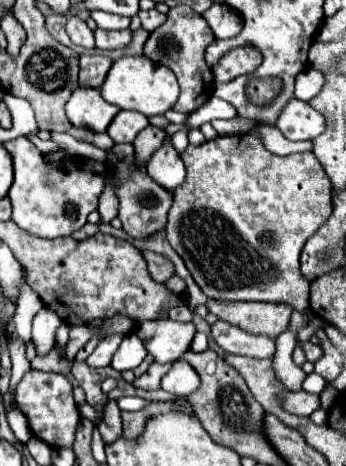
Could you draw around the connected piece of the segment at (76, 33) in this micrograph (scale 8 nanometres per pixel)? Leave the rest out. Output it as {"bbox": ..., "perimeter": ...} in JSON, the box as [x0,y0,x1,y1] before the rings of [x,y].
{"bbox":[67,17,95,49],"perimeter":[[[69,17],[67,19],[67,35],[71,37],[71,41],[75,45],[81,45],[85,49],[93,49],[95,47],[95,37],[93,31],[87,27],[85,21],[81,21],[79,17]]]}

